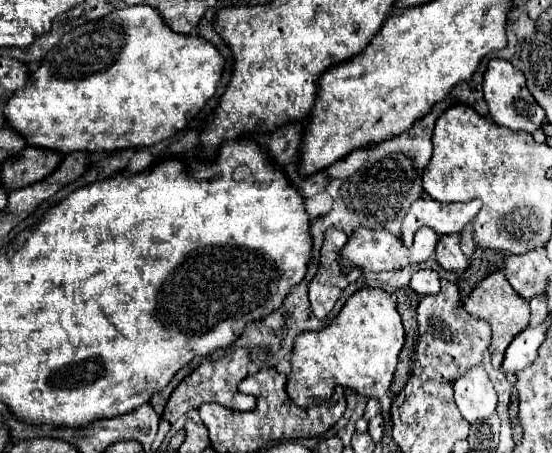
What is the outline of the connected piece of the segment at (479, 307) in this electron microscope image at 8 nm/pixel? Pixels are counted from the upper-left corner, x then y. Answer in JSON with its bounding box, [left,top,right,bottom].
[465,270,529,368]

